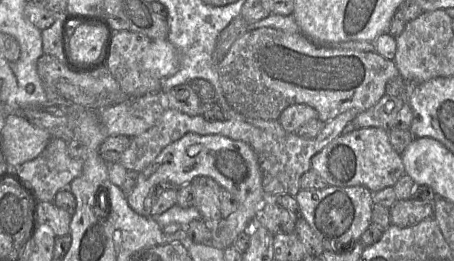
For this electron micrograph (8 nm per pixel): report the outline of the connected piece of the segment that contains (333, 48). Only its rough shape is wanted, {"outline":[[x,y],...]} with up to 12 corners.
{"outline":[[246,31],[218,64],[225,101],[268,133],[306,104],[361,113],[400,76],[374,42]]}

